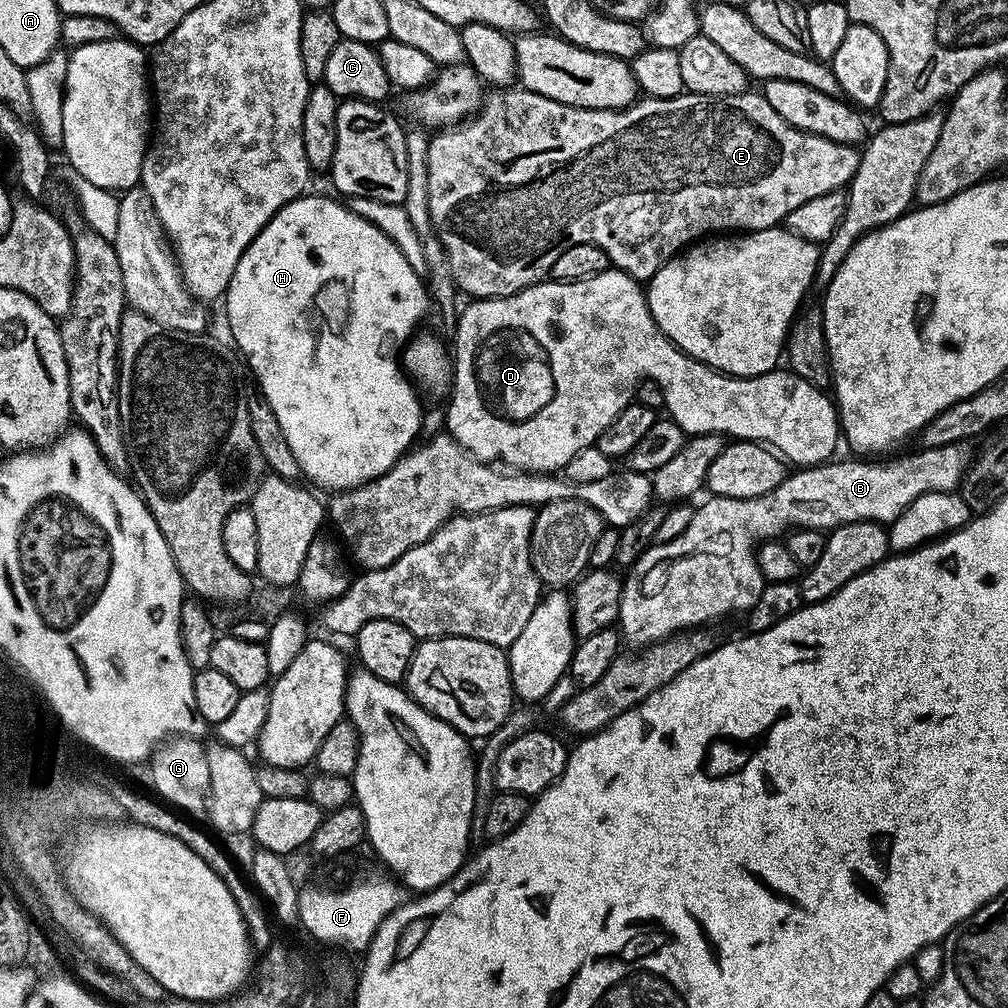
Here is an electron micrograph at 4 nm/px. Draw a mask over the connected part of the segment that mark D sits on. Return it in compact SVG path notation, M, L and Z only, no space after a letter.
M609 270L602 274L594 274L585 280L566 280L563 282L541 282L532 284L529 288L524 288L516 292L513 296L493 296L491 297L494 306L490 308L488 314L488 328L496 328L490 332L476 348L474 358L472 358L472 372L474 380L470 374L470 364L468 360L454 360L454 375L451 381L450 399L446 404L446 432L453 436L456 443L462 445L464 449L475 456L477 460L485 462L500 462L496 460L505 460L508 465L516 470L523 470L533 474L552 474L557 470L563 470L568 462L578 450L595 445L598 434L622 414L622 410L627 404L633 403L636 394L636 385L641 380L647 378L656 380L658 386L664 395L664 408L667 415L681 428L685 434L692 436L710 436L719 434L725 438L735 438L736 440L755 440L765 446L771 446L778 450L779 455L783 457L789 465L792 466L815 466L831 461L833 459L832 451L836 448L836 443L841 443L842 429L840 426L840 417L838 409L834 403L833 397L824 393L823 387L806 382L797 372L791 370L773 370L762 374L761 376L729 376L723 372L716 371L715 368L708 367L700 360L695 360L693 356L688 356L681 352L654 322L654 318L648 309L648 298L641 281L635 280L633 276L627 276L619 270Z

